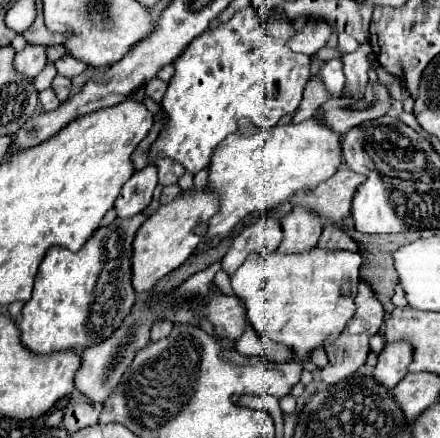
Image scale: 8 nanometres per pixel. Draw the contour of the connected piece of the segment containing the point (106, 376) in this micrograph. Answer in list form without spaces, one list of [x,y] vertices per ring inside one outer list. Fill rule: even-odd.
[[[220,262],[208,266],[206,270],[200,270],[192,274],[188,280],[184,280],[180,286],[176,286],[172,292],[166,294],[146,294],[138,298],[138,302],[132,306],[130,314],[122,320],[120,328],[104,342],[86,348],[82,352],[82,366],[76,372],[74,388],[88,396],[88,400],[96,404],[104,404],[108,396],[116,390],[116,384],[120,382],[120,376],[124,374],[124,368],[132,364],[136,352],[140,352],[144,346],[150,344],[150,330],[152,324],[158,320],[168,320],[172,324],[198,324],[198,320],[210,320],[214,326],[214,334],[238,340],[249,323],[246,318],[244,303],[237,296],[224,296],[212,290],[214,274],[220,270]]]

